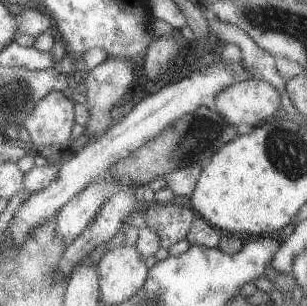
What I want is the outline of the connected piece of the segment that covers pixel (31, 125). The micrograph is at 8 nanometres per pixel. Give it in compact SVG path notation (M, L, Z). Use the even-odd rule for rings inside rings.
M62 90L49 91L35 106L32 107L32 112L26 115L22 126L28 133L28 139L34 147L32 152L48 147L48 145L57 145L63 147L70 142L70 128L74 125L73 107L74 102L62 92Z

